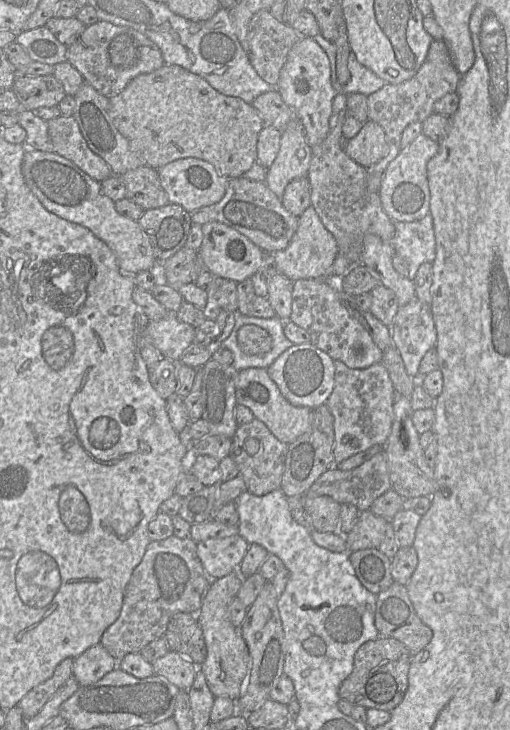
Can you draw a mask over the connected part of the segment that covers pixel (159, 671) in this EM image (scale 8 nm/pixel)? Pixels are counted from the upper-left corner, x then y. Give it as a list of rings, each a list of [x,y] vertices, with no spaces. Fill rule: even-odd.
[[[168,651],[152,663],[155,675],[167,679],[181,691],[188,691],[195,679],[197,666],[177,652]]]

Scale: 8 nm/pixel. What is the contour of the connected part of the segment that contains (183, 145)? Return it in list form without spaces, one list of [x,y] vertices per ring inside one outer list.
[[[179,65],[163,67],[133,78],[125,89],[109,99],[109,114],[117,130],[128,140],[130,149],[154,169],[183,158],[198,158],[212,164],[227,177],[236,178],[257,163],[258,135],[265,123],[254,107],[240,98],[226,96],[204,78]]]

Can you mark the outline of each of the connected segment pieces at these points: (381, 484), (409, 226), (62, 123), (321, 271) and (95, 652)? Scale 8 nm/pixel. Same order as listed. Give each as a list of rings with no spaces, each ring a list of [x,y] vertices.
[[[383,449],[351,470],[341,470],[337,467],[330,468],[312,484],[304,495],[306,498],[329,496],[340,504],[352,504],[361,512],[369,510],[372,503],[391,487],[387,454]]]
[[[428,214],[413,222],[394,221],[395,235],[392,240],[394,253],[408,263],[408,278],[414,280],[421,264],[433,263],[436,257],[436,242],[433,217]]]
[[[59,116],[47,121],[52,151],[73,162],[91,178],[101,182],[112,175],[108,164],[91,151],[76,120]]]
[[[310,205],[298,218],[298,227],[288,246],[272,255],[274,268],[292,281],[298,279],[327,279],[339,249],[334,236],[325,228]]]
[[[98,643],[74,659],[72,675],[81,686],[88,686],[114,669],[116,661],[105,647]]]

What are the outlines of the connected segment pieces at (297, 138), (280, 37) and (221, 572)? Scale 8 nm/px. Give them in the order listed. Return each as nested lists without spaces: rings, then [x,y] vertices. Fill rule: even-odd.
[[[292,121],[281,131],[280,147],[272,165],[267,169],[265,183],[279,198],[293,180],[307,177],[312,157],[303,127]]]
[[[260,10],[250,20],[246,53],[258,75],[276,88],[290,49],[302,37],[293,27]]]
[[[239,534],[209,538],[197,543],[197,554],[210,579],[222,578],[238,571],[249,543]]]

